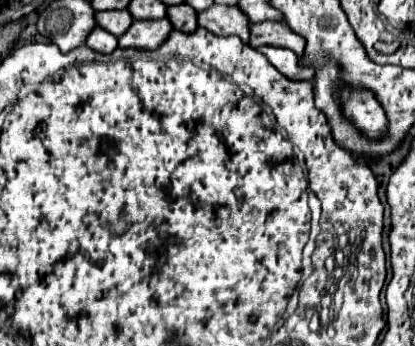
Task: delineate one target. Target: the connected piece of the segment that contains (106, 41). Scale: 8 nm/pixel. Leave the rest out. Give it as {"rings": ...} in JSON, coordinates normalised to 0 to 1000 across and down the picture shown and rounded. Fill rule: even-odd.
{"rings":[[[231,78],[217,95],[217,107],[207,113],[207,130],[227,147],[241,147],[241,153],[270,153],[284,136],[284,113],[270,95],[260,95],[255,84]]]}

